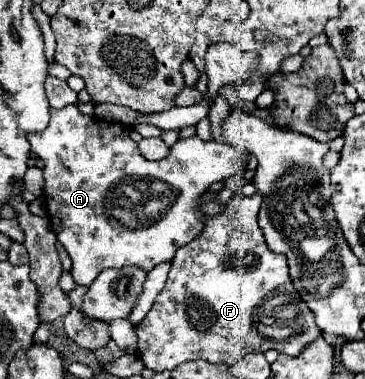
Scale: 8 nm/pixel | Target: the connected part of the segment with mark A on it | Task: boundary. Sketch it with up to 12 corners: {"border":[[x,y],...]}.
{"border":[[77,105],[31,133],[77,285],[151,271],[245,161],[179,139],[141,157]]}

